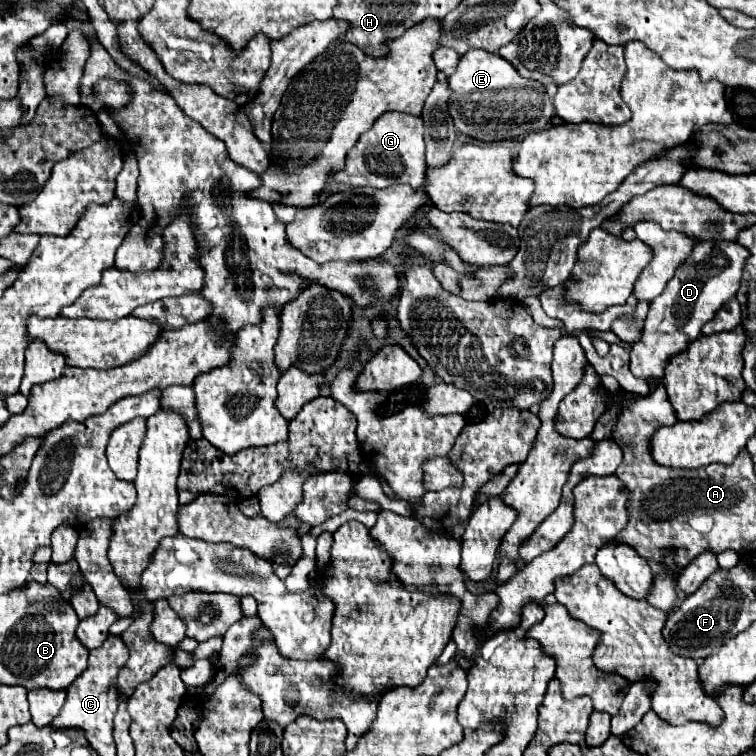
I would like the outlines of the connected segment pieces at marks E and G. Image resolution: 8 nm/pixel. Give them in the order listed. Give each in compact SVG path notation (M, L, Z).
M468 50L468 54L462 54L454 74L448 78L448 86L452 90L448 112L454 128L474 140L498 142L518 138L526 132L544 130L554 116L554 106L546 102L540 82L520 78L504 58L486 50Z
M386 112L374 122L368 132L360 136L358 144L348 154L344 170L332 174L330 180L342 186L388 188L392 184L408 184L412 188L420 188L424 184L424 174L426 162L422 118L402 112Z

